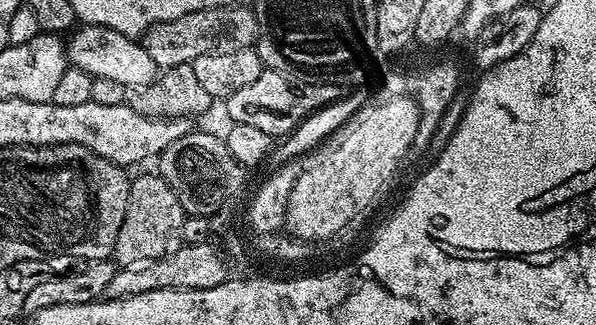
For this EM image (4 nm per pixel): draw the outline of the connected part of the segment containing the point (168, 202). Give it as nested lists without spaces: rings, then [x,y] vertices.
[[[160,174],[133,178],[128,189],[126,217],[122,221],[122,229],[118,229],[115,262],[120,267],[134,267],[170,257],[170,253],[178,253],[178,249],[185,244],[185,218],[182,201],[178,201],[174,189],[170,189],[170,185]]]

